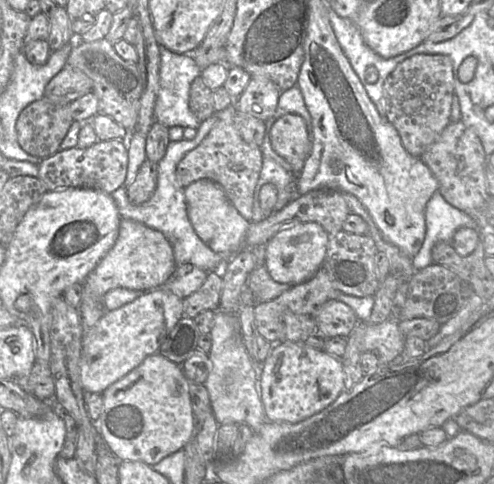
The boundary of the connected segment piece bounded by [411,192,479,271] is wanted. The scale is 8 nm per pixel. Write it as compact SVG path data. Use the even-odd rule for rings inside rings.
M440 192L429 199L425 209L426 235L420 251L411 258L415 271L433 264L432 248L438 242L451 242L460 228L476 228L475 220L449 204Z

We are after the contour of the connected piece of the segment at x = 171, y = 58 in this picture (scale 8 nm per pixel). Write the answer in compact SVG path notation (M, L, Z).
M160 45L160 83L154 109L154 121L167 127L181 126L198 129L200 120L189 106L190 86L200 76L201 68L188 54L179 54Z

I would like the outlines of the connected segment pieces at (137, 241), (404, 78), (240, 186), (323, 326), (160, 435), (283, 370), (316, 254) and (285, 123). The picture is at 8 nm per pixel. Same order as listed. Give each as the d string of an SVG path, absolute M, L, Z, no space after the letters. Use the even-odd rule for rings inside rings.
M122 218L115 244L87 277L87 283L100 299L116 288L148 292L163 287L176 268L174 248L159 231L139 222Z
M413 55L399 63L385 79L384 119L395 127L404 148L410 155L421 157L451 122L454 95L453 64L445 55Z
M233 104L217 112L217 123L208 135L177 164L176 178L184 188L200 179L216 182L241 216L251 222L254 191L262 168L263 153L259 146L248 144L240 136L234 126L237 113Z
M337 299L325 302L311 316L327 338L347 337L359 322L354 310Z
M158 353L149 355L101 395L103 410L94 426L119 460L154 466L189 442L194 415L188 380L177 363Z
M280 341L262 363L259 387L269 421L298 423L328 407L345 390L342 361L306 344Z
M316 222L297 223L277 232L265 245L266 267L270 277L291 286L310 279L323 265L329 234Z
M294 113L284 114L271 126L269 136L274 151L293 166L291 173L299 174L311 149L304 119Z

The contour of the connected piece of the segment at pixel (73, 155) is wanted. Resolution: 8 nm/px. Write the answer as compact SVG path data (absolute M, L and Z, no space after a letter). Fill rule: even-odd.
M123 139L99 140L87 148L60 149L43 158L38 164L39 178L48 191L74 188L89 188L112 193L124 185L127 176L128 149Z

